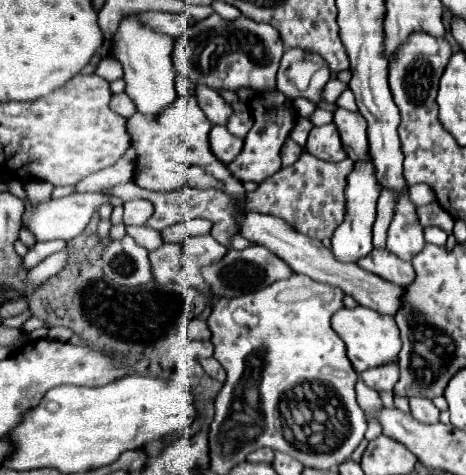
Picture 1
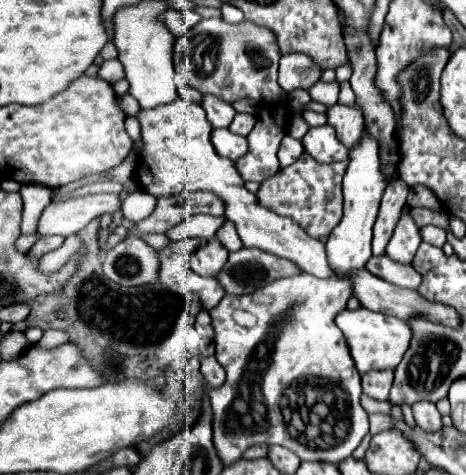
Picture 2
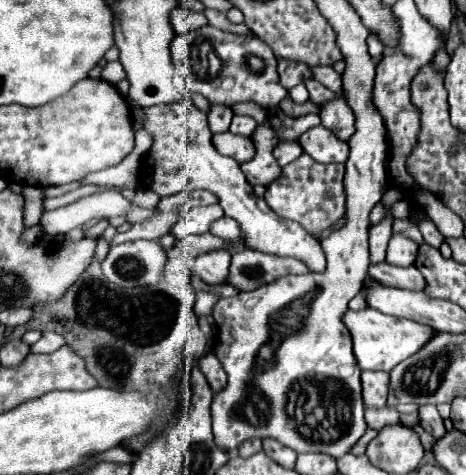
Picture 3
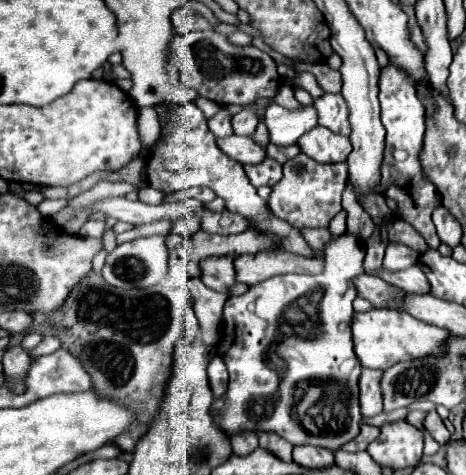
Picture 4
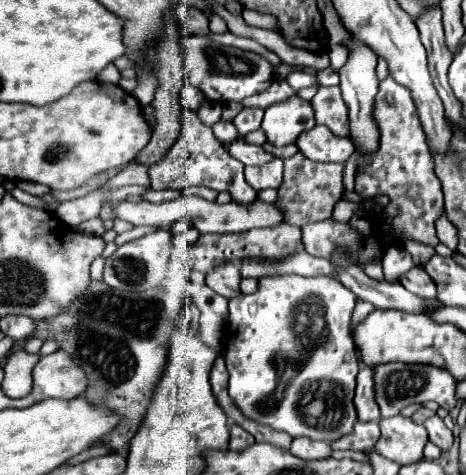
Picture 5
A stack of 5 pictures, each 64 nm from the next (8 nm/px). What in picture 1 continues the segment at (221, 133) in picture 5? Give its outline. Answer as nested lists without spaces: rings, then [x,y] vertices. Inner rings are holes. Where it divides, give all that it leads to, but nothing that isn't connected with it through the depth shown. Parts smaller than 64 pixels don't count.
[[[196,84],[194,86],[194,92],[196,92],[196,100],[198,100],[198,106],[204,110],[204,114],[208,116],[208,120],[212,124],[226,124],[228,116],[232,114],[232,108],[224,102],[224,98],[212,90],[212,88],[206,88],[204,84]]]

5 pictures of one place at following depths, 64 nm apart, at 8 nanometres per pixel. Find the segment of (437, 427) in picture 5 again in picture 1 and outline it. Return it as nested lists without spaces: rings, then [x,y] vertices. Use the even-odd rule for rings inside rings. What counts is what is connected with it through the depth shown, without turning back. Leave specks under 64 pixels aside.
[[[420,396],[416,398],[410,398],[410,412],[416,420],[424,422],[424,424],[436,424],[438,422],[438,416],[440,416],[440,410],[432,404],[432,400],[424,400]]]

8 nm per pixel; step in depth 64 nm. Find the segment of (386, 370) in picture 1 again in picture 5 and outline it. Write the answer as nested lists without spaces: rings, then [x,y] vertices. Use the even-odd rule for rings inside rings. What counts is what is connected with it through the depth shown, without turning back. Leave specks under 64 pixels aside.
[[[368,366],[360,368],[354,404],[356,404],[360,422],[380,420],[380,408],[376,408],[376,398],[374,398],[374,388],[372,388],[372,368]]]

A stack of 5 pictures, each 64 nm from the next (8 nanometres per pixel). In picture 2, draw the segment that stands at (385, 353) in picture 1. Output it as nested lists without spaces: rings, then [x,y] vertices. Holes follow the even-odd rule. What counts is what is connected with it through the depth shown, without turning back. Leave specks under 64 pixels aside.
[[[362,306],[356,310],[342,310],[336,316],[336,326],[342,330],[348,342],[352,360],[360,374],[370,370],[394,370],[400,364],[404,352],[408,350],[408,344],[412,338],[412,330],[404,320],[394,316],[384,316],[380,312],[372,312]]]

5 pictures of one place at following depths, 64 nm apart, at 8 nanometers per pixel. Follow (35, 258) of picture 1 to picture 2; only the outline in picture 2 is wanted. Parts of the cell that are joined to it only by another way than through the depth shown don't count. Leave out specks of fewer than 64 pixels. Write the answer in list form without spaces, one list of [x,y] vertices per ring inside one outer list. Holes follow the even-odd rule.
[[[48,236],[48,238],[40,238],[28,252],[28,256],[32,258],[42,258],[46,252],[52,252],[56,248],[60,248],[64,242],[64,238],[58,238],[58,236]]]

